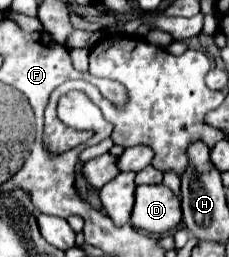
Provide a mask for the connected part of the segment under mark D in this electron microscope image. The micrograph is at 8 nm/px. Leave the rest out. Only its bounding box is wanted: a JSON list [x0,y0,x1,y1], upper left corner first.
[132,185,182,235]

